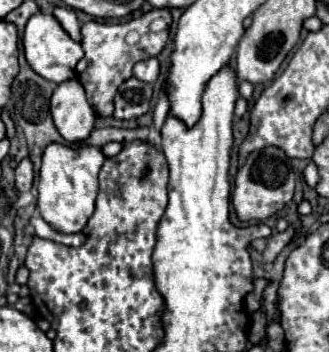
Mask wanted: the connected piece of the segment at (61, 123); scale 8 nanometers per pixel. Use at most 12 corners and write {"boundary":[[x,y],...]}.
{"boundary":[[75,78],[55,88],[49,110],[67,142],[85,140],[95,112]]}

